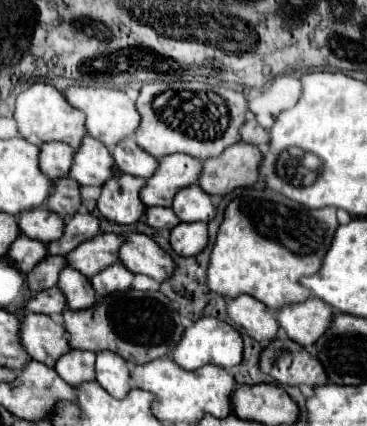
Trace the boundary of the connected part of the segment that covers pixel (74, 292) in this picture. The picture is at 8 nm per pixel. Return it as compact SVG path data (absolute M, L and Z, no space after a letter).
M64 266L60 270L60 276L58 276L58 284L56 284L64 296L66 296L66 306L70 310L80 310L80 308L88 308L96 296L94 296L94 288L90 284L90 280L76 272L74 268L70 266Z

